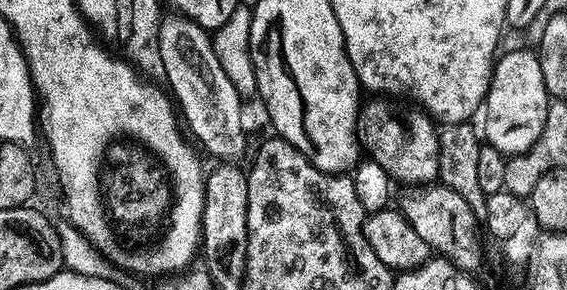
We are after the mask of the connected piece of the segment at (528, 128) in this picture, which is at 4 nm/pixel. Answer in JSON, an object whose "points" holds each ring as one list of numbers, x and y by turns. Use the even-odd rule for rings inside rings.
{"points":[[530,48,501,53,492,67,492,83,482,107,482,134,487,145,505,156,526,153,534,140,542,136,549,101,537,51]]}

